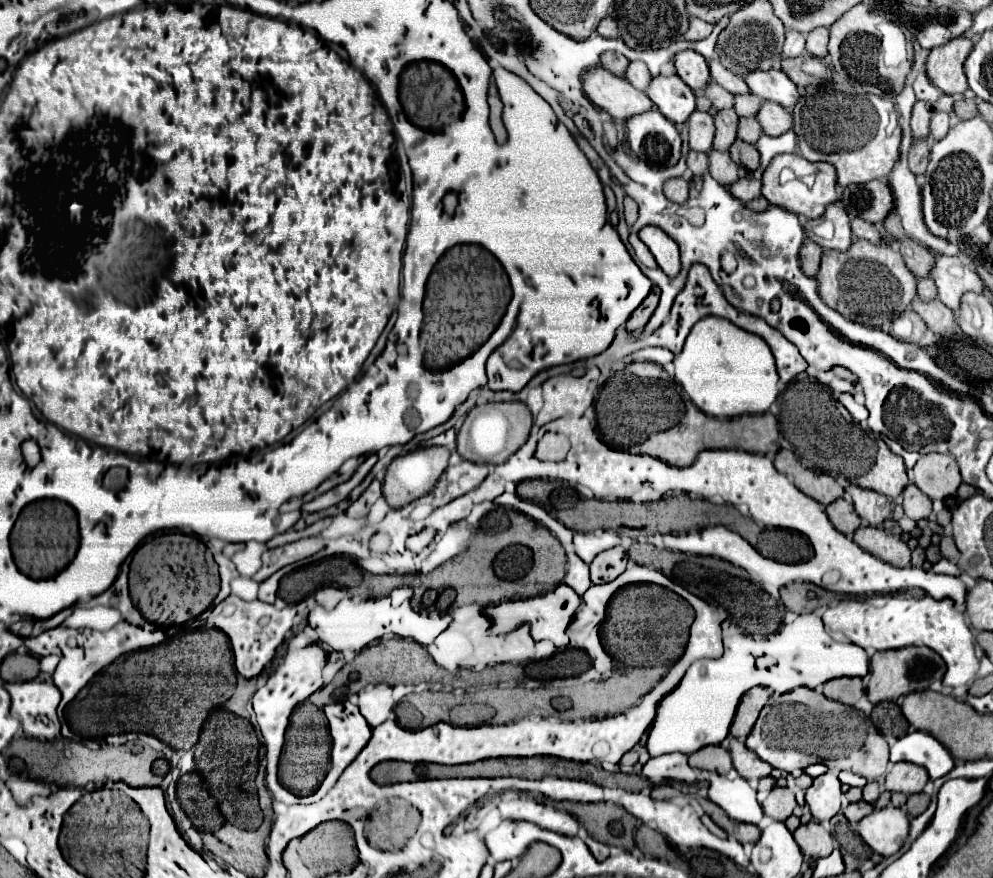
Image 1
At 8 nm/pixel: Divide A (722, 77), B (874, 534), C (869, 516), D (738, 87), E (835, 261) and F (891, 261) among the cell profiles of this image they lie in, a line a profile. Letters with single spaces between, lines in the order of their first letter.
A D
B
C
E F

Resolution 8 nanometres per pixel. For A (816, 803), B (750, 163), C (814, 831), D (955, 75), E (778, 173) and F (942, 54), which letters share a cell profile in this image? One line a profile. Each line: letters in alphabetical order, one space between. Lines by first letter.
A
B
C
D F
E

